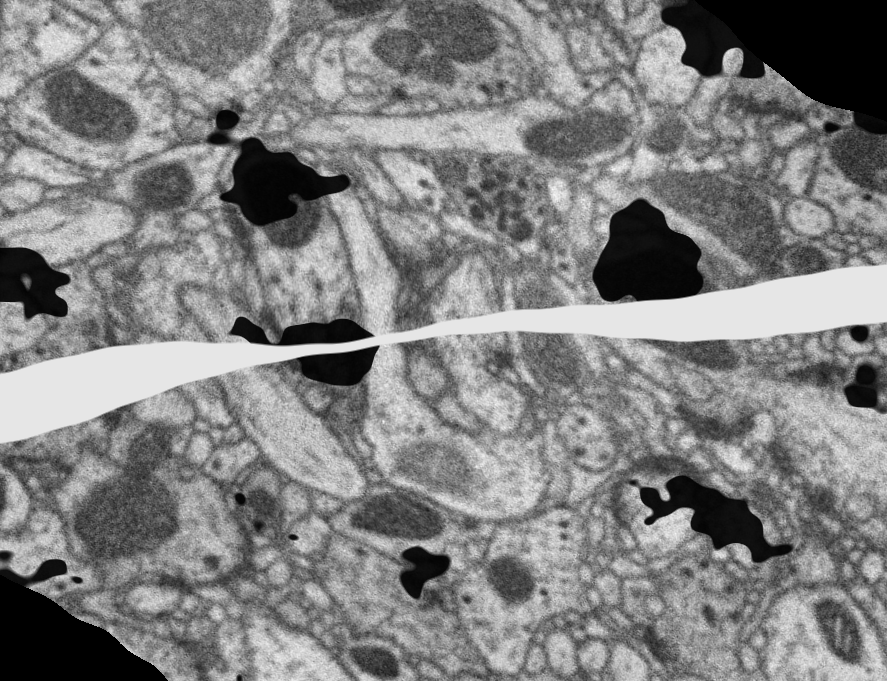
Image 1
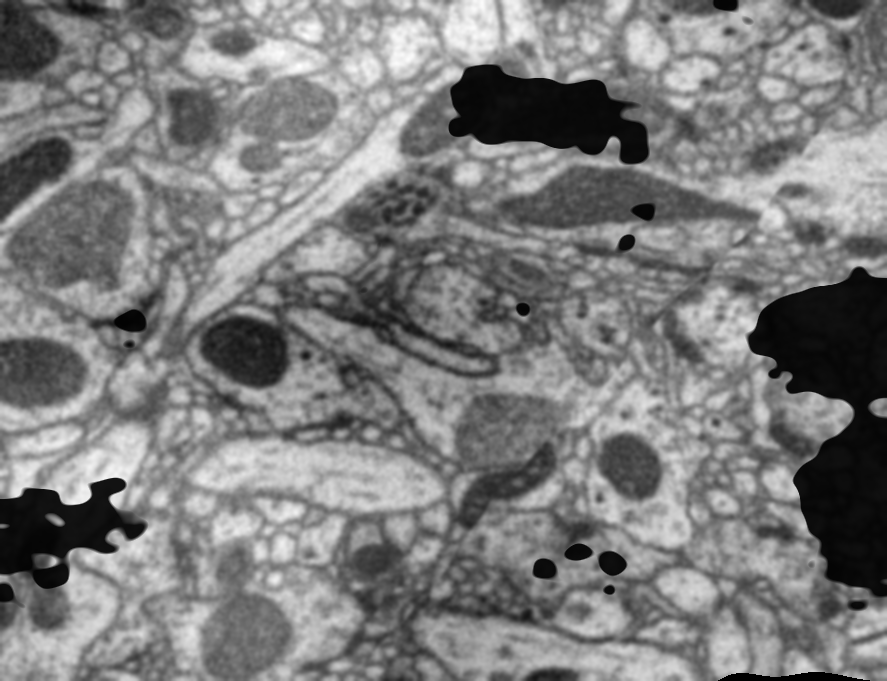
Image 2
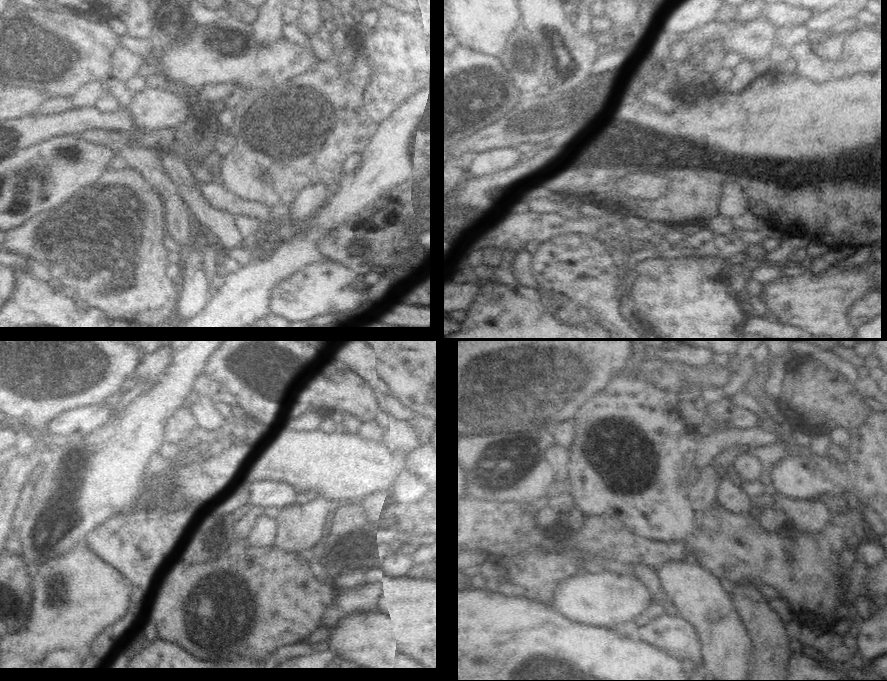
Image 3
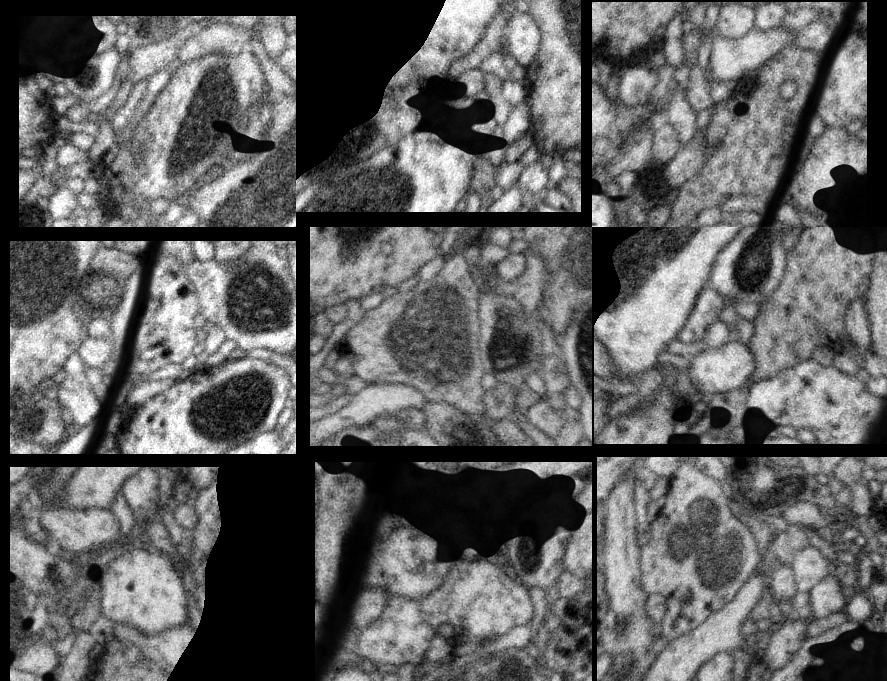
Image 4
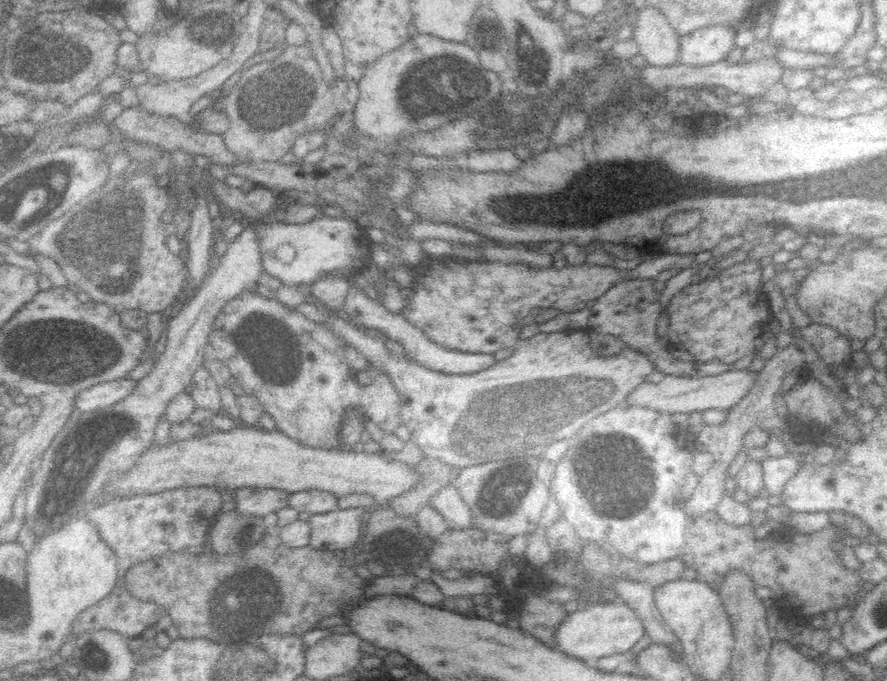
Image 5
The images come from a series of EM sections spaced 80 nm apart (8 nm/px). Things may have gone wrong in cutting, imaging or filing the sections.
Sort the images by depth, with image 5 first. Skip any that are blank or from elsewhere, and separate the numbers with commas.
5, 3, 2, 1, 4

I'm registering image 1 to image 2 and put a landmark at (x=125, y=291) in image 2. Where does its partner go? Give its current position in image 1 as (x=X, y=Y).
(x=220, y=94)

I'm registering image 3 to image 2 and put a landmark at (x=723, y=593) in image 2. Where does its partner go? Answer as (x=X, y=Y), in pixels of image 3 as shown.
(x=722, y=597)

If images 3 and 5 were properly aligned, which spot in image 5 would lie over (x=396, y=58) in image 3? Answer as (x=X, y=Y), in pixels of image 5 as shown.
(x=368, y=25)

